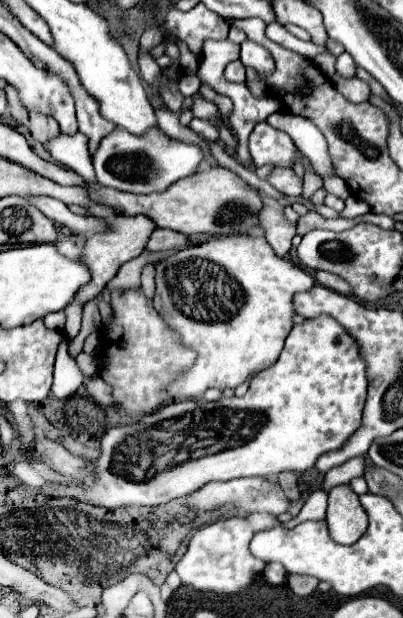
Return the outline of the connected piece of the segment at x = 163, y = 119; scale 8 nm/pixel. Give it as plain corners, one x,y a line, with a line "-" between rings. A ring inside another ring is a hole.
158,108
156,110
156,120
158,126
162,128
162,132
168,132
170,138
178,138
178,140
186,140
186,142
202,142
206,144
196,132
192,132
190,128
180,124
180,112
170,112
168,108

